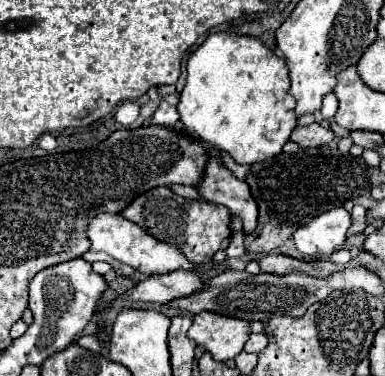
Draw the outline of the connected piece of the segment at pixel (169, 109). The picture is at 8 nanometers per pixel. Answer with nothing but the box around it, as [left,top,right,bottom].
[151,94,179,126]

